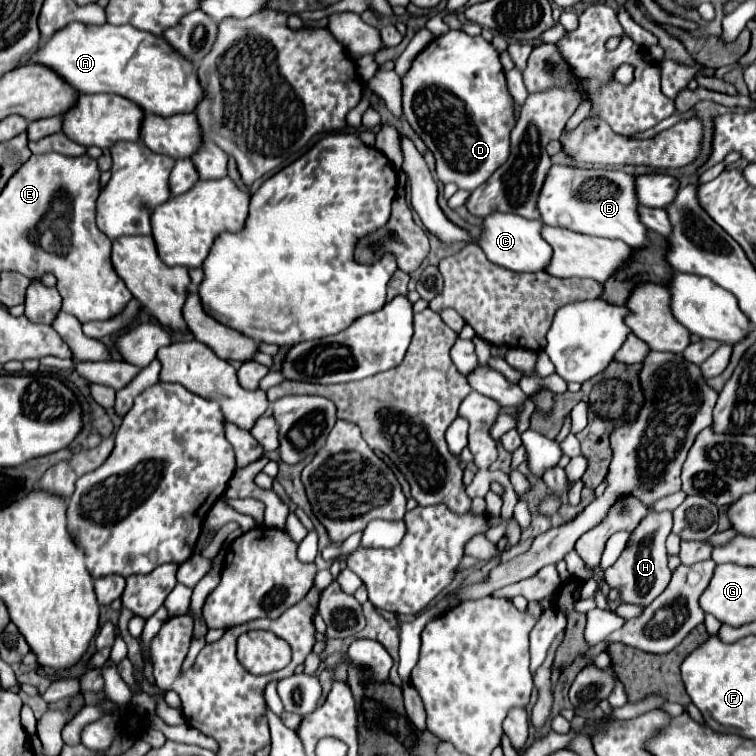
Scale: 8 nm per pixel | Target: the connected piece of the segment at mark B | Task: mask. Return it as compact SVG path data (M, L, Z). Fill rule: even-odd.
M552 166L538 198L542 222L568 228L580 234L618 238L628 246L642 250L648 240L648 226L640 220L640 202L636 194L636 176L622 170L582 170L570 166Z

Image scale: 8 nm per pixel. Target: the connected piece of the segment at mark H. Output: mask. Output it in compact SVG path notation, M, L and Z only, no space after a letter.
M650 510L640 524L630 534L630 540L620 554L620 558L604 572L606 582L610 588L620 588L620 598L630 604L648 606L670 582L672 570L668 568L668 552L666 552L666 538L672 530L672 510L656 512Z

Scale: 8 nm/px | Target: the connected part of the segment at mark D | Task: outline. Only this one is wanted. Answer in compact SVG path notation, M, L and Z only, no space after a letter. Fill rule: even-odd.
M450 30L444 36L438 36L436 40L432 40L412 62L412 68L406 72L406 76L402 78L402 108L404 108L404 118L408 120L408 124L412 126L412 130L424 140L424 144L428 146L428 150L434 154L436 158L436 174L440 178L440 182L454 182L458 188L462 190L476 190L488 176L492 176L492 172L508 158L508 144L510 144L510 132L516 124L514 114L512 114L512 96L508 94L506 88L506 76L498 58L498 52L494 50L494 46L490 42L486 42L482 36L468 36L462 30Z

